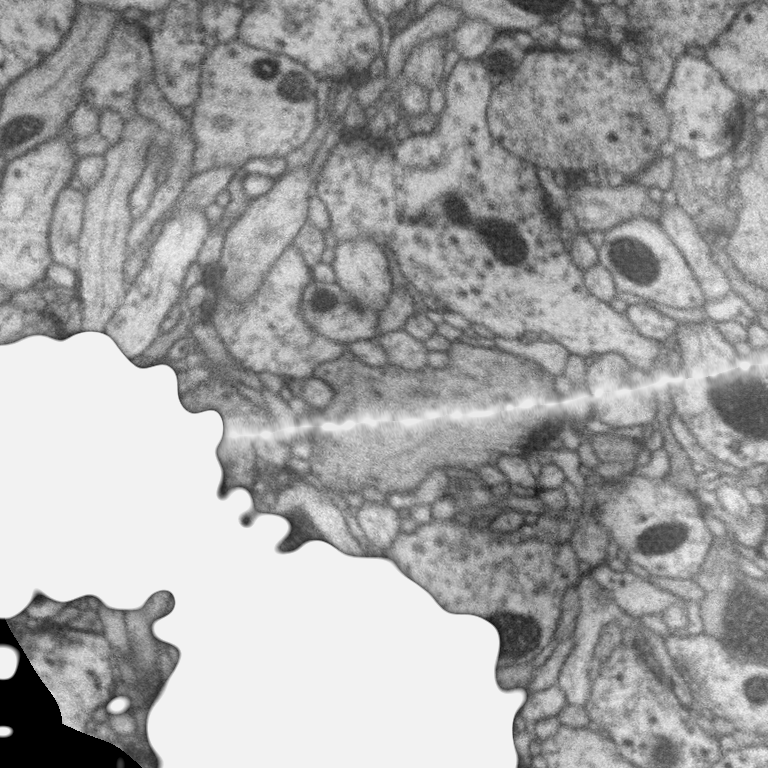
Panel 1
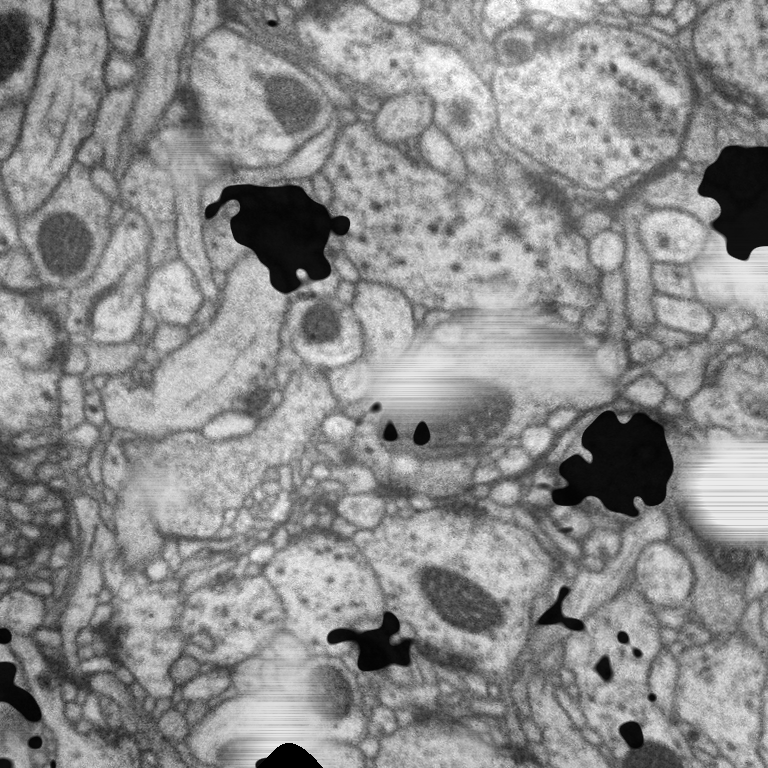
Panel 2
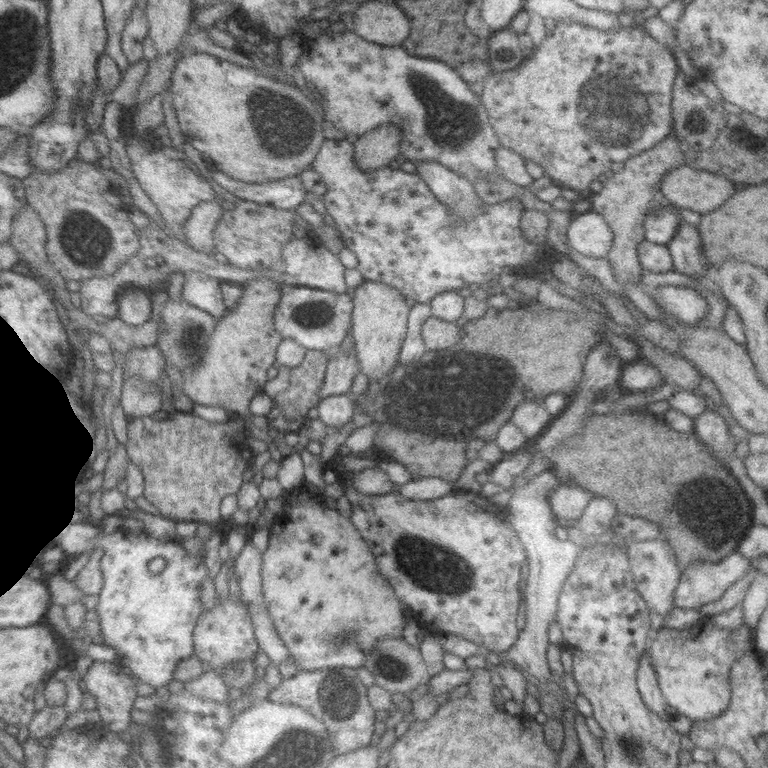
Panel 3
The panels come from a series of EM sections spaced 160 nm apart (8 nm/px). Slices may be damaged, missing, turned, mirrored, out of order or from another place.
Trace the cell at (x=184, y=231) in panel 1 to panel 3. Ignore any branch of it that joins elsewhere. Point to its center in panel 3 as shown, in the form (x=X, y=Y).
(x=202, y=292)

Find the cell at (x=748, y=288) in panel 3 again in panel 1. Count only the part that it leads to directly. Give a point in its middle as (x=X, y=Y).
(x=713, y=282)

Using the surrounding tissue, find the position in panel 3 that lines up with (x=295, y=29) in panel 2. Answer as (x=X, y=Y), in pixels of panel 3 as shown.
(x=279, y=56)

